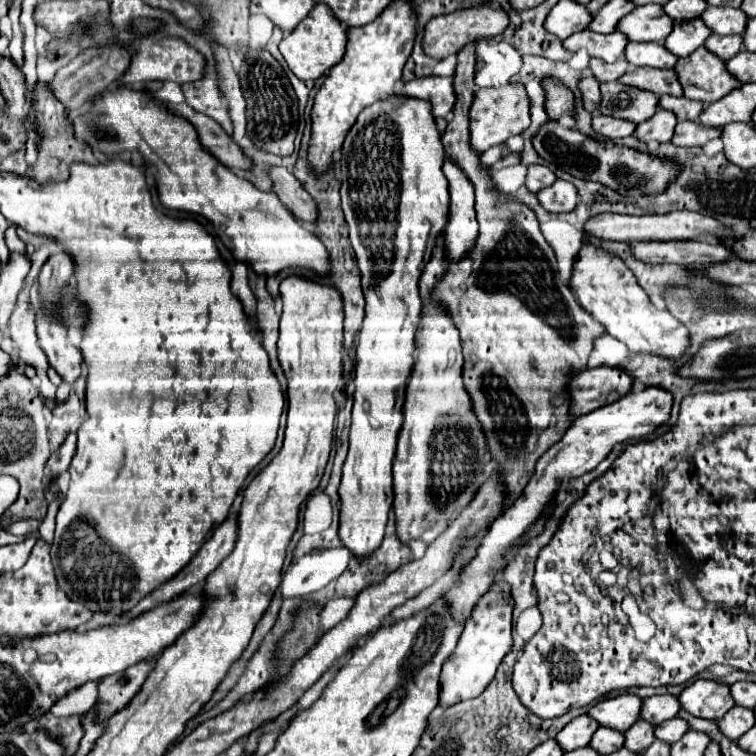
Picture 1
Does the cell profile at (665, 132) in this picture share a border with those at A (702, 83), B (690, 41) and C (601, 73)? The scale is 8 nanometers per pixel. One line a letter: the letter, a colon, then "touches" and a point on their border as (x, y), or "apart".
A: apart
B: apart
C: apart

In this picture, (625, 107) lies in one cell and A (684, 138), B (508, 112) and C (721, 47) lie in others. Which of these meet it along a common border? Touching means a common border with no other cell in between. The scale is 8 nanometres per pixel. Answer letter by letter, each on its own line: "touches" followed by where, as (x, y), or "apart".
A: apart
B: apart
C: apart

